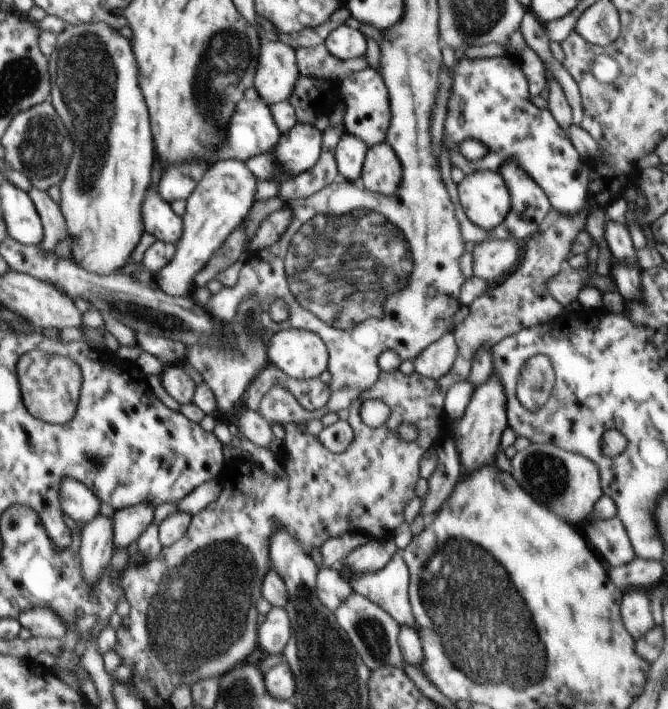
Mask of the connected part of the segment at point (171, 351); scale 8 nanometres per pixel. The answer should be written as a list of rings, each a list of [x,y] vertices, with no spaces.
[[[135,332],[135,334],[136,340],[138,340],[137,345],[144,352],[156,356],[164,366],[185,363],[188,348],[183,342],[152,336],[152,334],[144,334],[144,332]]]

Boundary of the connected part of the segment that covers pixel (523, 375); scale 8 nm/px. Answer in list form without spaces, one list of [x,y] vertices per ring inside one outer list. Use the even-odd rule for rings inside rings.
[[[544,354],[532,356],[524,363],[517,382],[517,400],[529,412],[546,404],[555,385],[555,372]]]

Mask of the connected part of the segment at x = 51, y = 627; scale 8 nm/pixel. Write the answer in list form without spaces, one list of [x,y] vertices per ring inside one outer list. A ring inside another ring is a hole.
[[[48,608],[28,609],[18,619],[22,628],[26,628],[32,637],[62,638],[67,635],[68,628],[62,618]]]

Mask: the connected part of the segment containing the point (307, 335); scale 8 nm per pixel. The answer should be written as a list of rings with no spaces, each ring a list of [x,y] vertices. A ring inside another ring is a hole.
[[[298,328],[274,333],[266,343],[267,360],[289,377],[319,377],[328,368],[325,342],[309,329]]]

